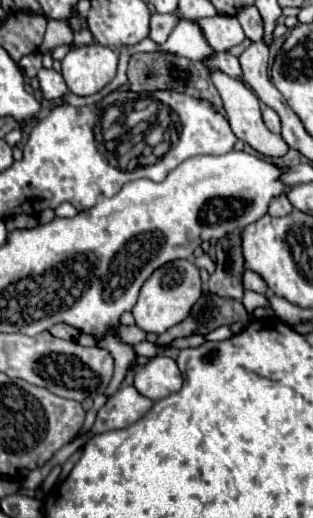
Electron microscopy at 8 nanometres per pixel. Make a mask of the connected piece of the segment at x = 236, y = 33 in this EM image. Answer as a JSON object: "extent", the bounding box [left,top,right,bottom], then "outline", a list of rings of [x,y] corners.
{"extent":[199,16,245,52],"outline":[[[235,16],[199,18],[199,22],[203,22],[203,32],[207,34],[207,40],[211,42],[211,46],[215,46],[217,52],[229,50],[245,40],[243,28]]]}

